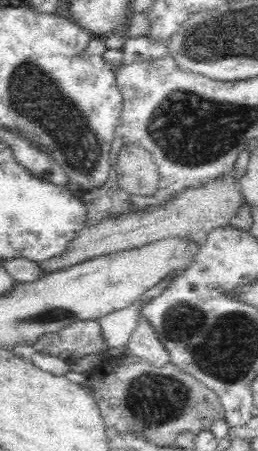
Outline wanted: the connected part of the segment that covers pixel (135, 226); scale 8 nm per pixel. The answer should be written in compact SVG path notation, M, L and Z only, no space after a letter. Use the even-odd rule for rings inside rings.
M232 175L226 177L226 181L212 183L204 189L188 189L182 193L182 197L176 197L170 205L166 205L162 211L146 211L146 213L130 213L124 217L118 217L114 221L104 221L102 225L96 225L92 229L84 229L76 241L70 245L70 253L64 257L54 257L52 261L42 263L46 273L56 273L64 271L70 267L76 267L88 259L102 257L108 253L120 253L120 251L130 251L130 249L140 249L146 245L152 245L156 241L162 241L166 237L190 237L194 241L206 243L206 233L210 229L222 227L232 221L238 205L242 201L240 195L240 183L232 179Z

